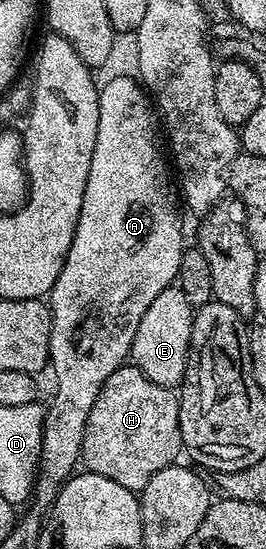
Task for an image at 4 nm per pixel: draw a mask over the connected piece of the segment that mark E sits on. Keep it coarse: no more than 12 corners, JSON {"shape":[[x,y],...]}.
{"shape":[[174,284],[143,312],[131,351],[147,380],[180,387],[195,307]]}

